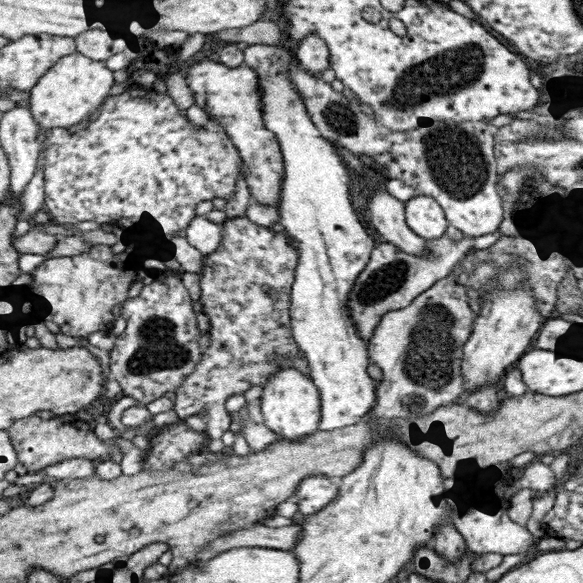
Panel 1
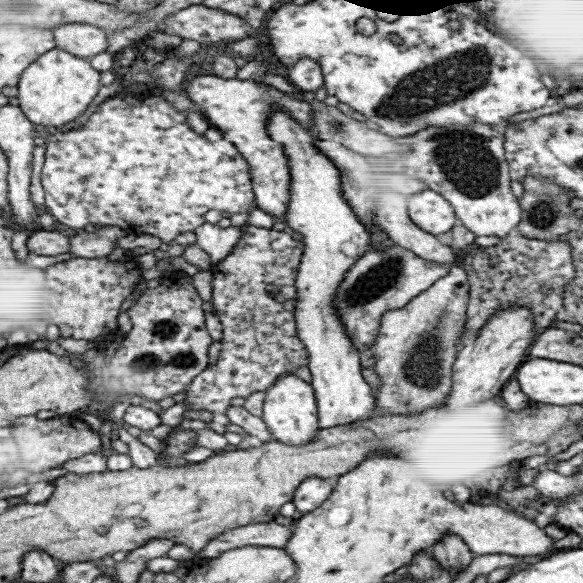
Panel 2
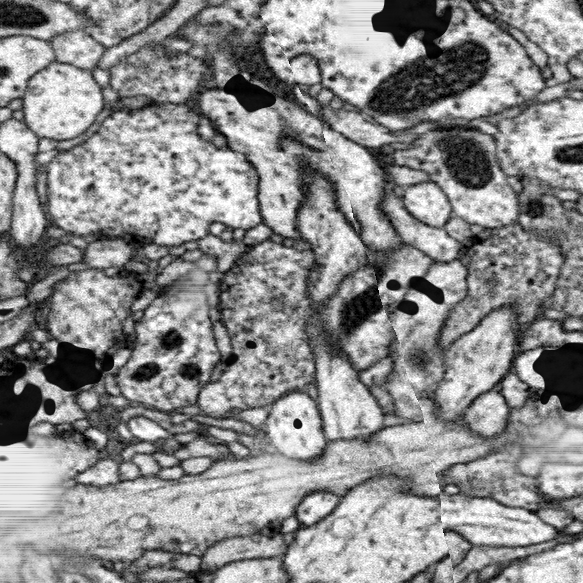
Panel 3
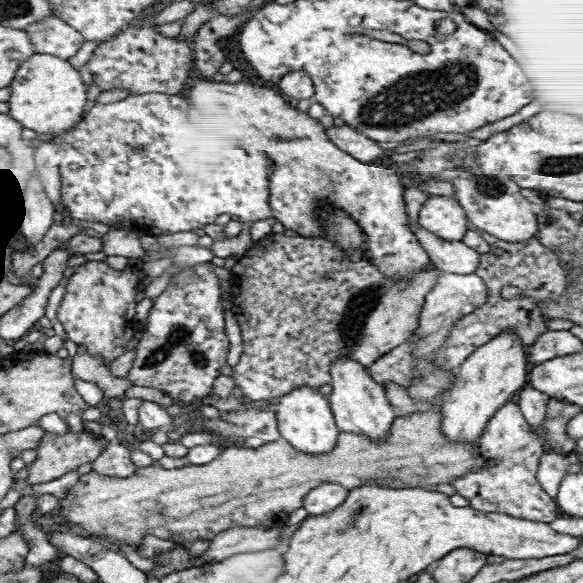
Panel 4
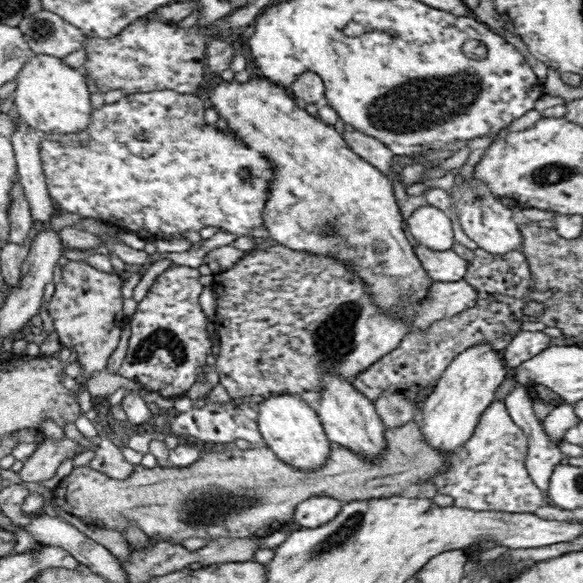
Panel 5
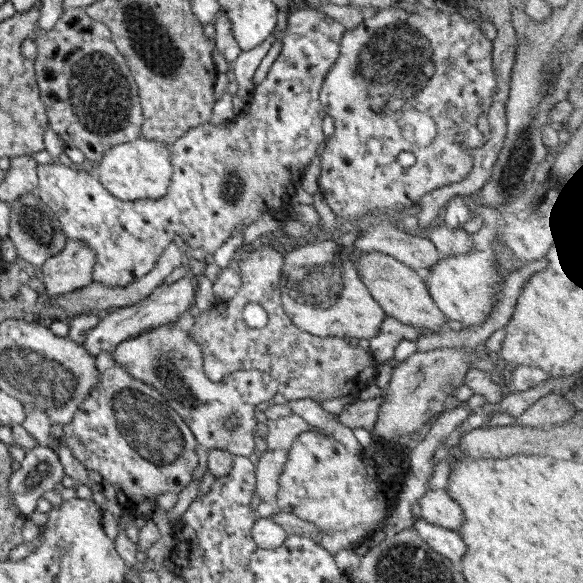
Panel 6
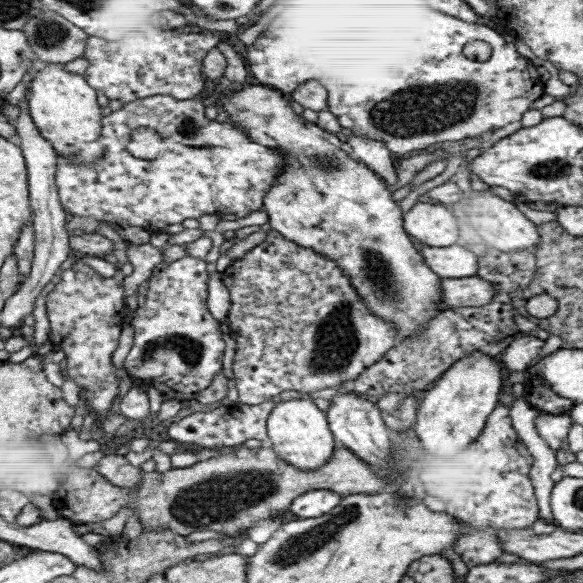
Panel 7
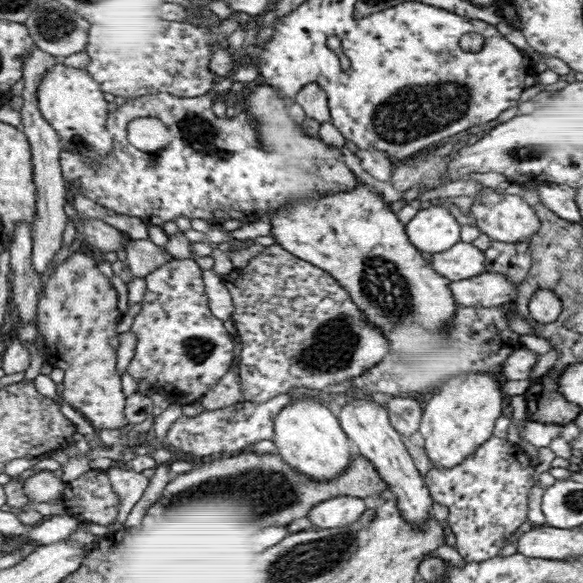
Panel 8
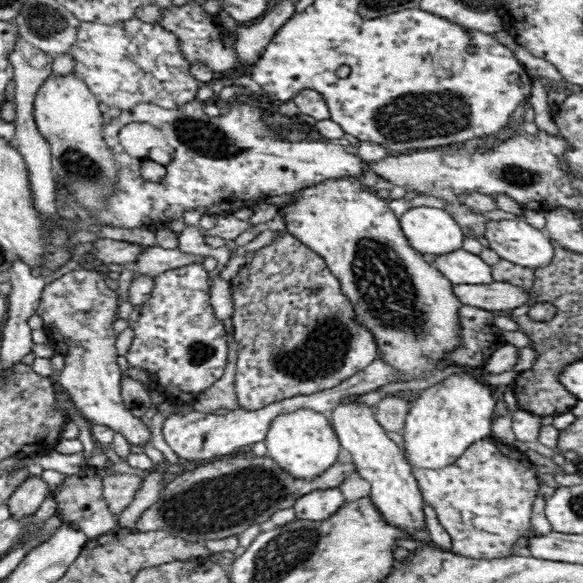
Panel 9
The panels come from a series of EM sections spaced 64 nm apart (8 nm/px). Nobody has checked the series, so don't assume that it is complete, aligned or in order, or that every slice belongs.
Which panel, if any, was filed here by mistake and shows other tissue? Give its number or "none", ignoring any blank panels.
6

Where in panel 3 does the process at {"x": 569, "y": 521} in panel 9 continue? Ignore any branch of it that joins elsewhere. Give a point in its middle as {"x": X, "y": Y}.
{"x": 556, "y": 481}

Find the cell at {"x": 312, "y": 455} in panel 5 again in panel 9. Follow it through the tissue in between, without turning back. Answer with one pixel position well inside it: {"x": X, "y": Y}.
{"x": 303, "y": 443}

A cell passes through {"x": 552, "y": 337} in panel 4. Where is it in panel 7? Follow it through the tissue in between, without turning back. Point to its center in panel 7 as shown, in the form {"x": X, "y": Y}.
{"x": 523, "y": 350}

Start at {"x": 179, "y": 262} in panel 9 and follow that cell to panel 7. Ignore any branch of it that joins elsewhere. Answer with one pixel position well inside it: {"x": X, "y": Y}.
{"x": 144, "y": 258}

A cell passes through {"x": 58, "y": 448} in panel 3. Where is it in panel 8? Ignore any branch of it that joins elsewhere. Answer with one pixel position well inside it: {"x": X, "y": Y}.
{"x": 43, "y": 487}

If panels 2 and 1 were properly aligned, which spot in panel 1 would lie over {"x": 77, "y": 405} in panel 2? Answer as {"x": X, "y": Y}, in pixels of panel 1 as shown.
{"x": 77, "y": 407}

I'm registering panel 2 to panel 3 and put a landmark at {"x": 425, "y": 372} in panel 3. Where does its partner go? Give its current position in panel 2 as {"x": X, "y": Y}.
{"x": 429, "y": 383}

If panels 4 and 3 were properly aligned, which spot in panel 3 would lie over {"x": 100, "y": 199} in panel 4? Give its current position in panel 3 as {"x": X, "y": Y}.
{"x": 92, "y": 210}

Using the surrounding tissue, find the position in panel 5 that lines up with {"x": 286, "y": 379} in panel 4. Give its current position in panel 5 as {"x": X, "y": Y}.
{"x": 262, "y": 377}

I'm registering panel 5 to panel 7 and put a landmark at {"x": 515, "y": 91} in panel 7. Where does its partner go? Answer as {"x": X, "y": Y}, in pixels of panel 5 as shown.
{"x": 512, "y": 93}

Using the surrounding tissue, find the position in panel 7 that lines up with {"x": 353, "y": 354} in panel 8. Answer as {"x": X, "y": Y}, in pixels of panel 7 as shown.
{"x": 351, "y": 358}

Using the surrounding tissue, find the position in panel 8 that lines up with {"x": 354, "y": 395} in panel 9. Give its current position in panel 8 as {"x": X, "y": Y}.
{"x": 362, "y": 398}

